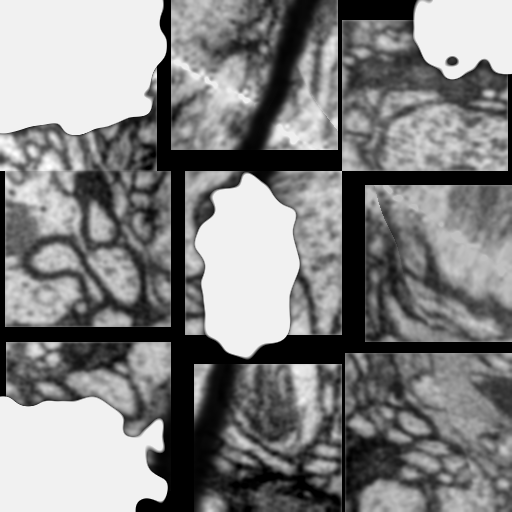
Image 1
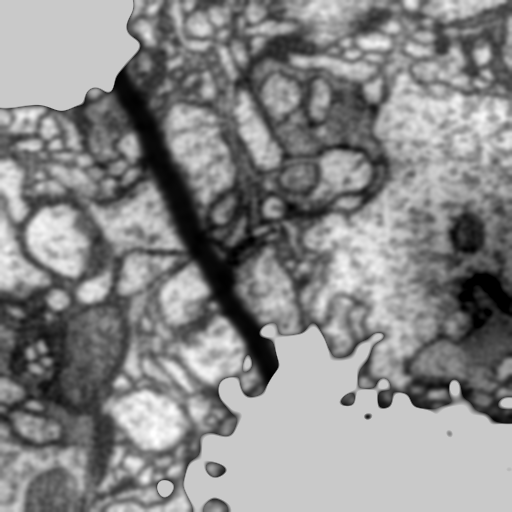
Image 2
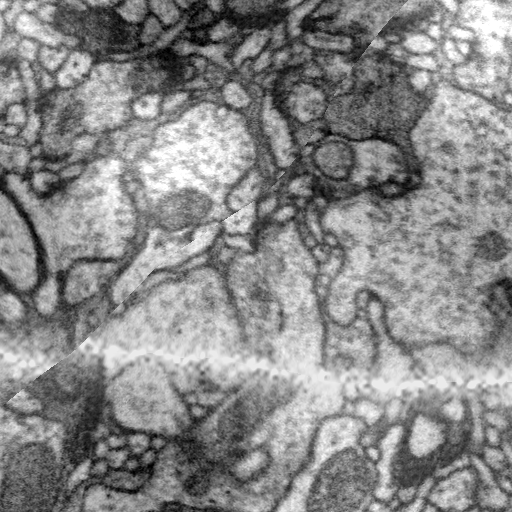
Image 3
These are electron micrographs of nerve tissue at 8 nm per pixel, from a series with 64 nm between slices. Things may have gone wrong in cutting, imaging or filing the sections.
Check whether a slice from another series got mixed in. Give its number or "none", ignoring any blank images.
none

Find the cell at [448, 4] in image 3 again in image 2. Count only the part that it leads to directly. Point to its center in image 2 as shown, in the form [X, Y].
[411, 3]

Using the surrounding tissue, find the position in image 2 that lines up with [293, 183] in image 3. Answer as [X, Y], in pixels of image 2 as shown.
[262, 212]

